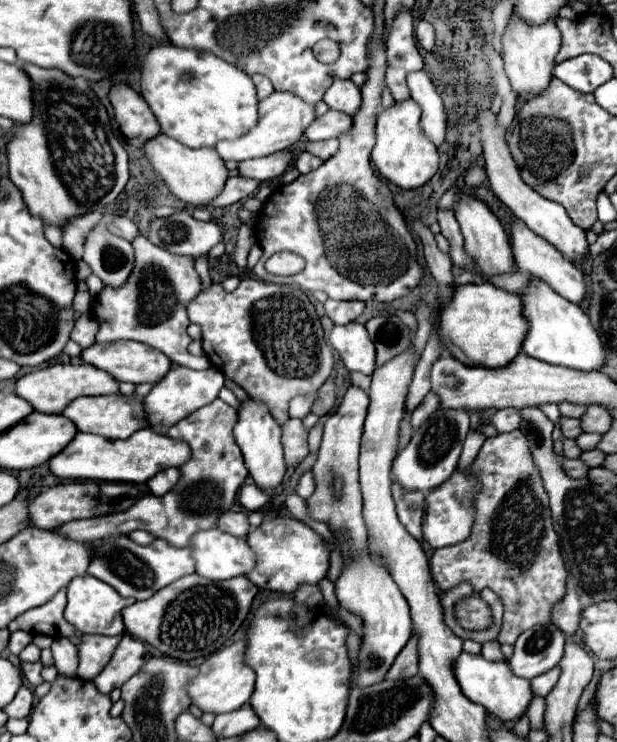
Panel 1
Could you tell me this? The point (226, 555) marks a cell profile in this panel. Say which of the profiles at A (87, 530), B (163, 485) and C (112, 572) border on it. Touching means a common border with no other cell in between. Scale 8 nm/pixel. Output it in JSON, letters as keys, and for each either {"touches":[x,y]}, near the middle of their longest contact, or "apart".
{"A":{"touches":[198,531]},"B":"apart","C":{"touches":[192,559]}}

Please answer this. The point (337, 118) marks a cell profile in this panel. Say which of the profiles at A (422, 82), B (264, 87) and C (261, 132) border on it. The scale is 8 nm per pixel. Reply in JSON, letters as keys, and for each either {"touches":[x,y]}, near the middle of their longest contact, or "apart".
{"A":"apart","B":"apart","C":{"touches":[308,125]}}

